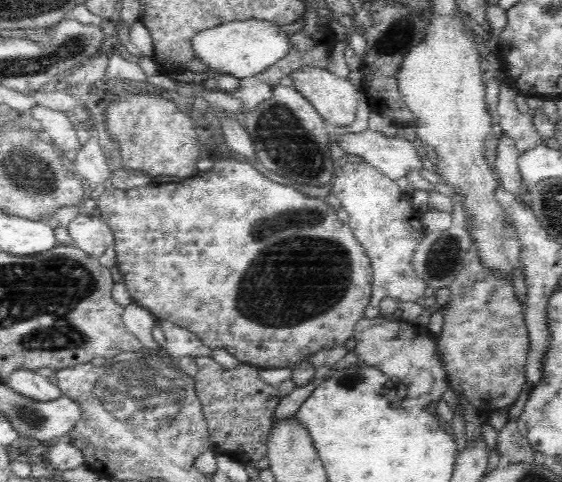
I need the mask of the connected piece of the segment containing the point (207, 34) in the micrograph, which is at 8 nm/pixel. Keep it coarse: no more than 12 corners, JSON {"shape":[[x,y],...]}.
{"shape":[[253,18],[193,35],[195,58],[241,79],[293,47],[281,26]]}

